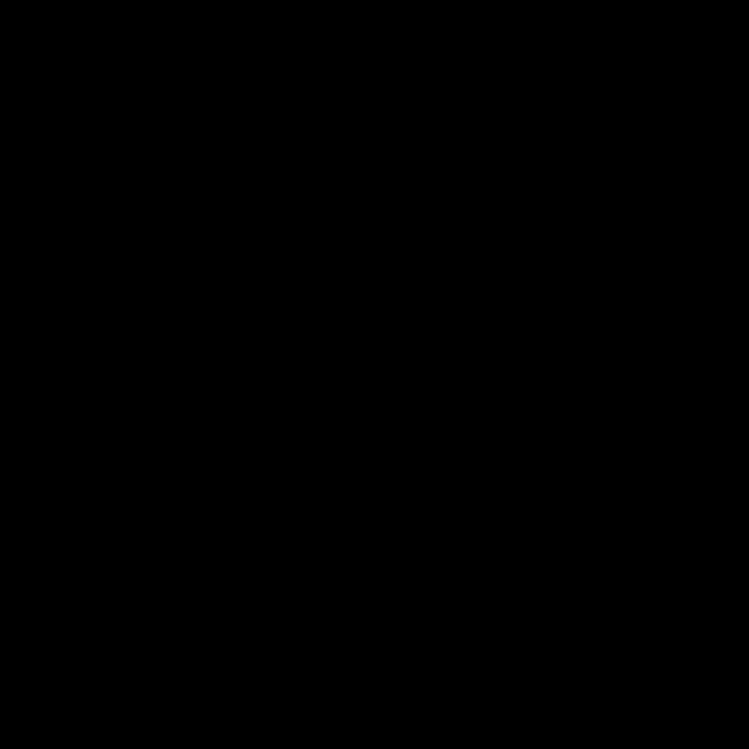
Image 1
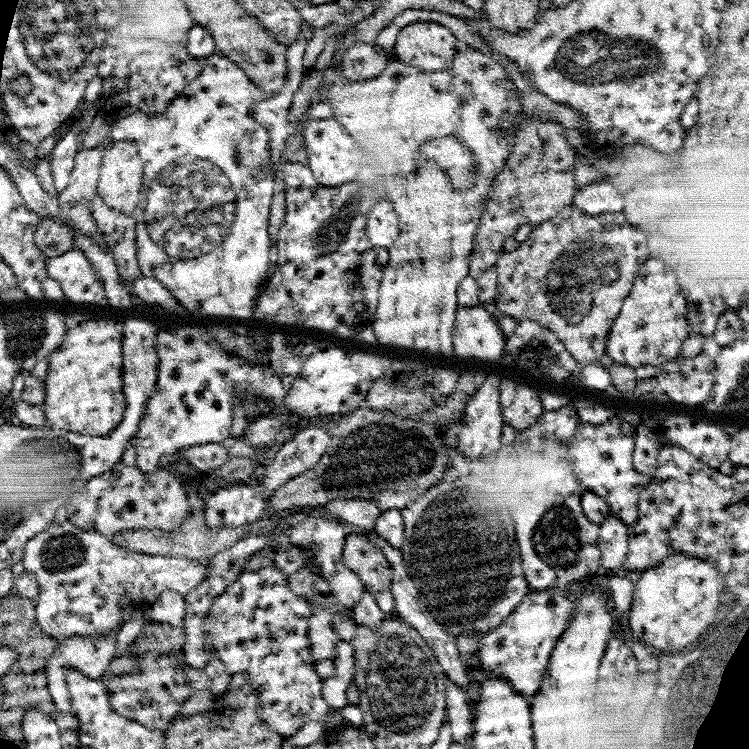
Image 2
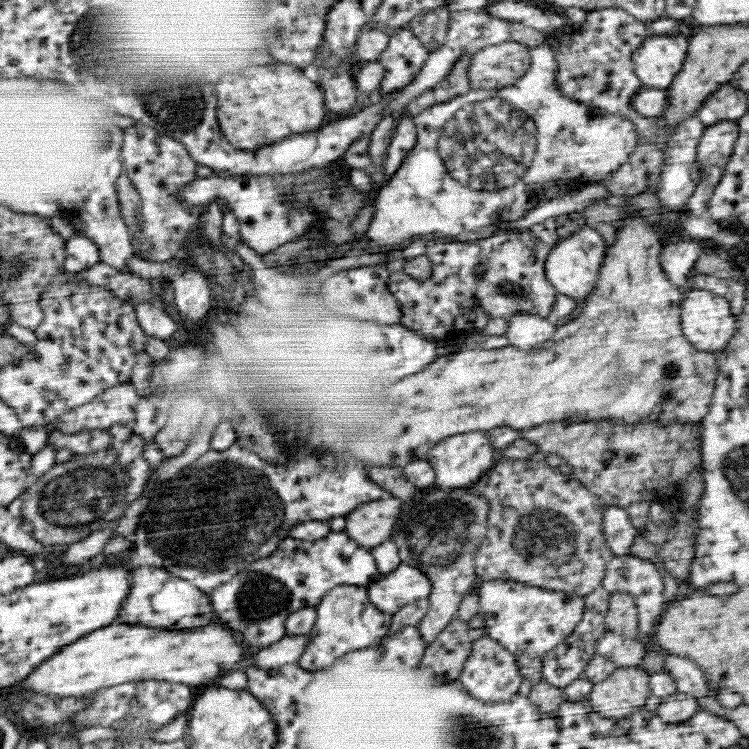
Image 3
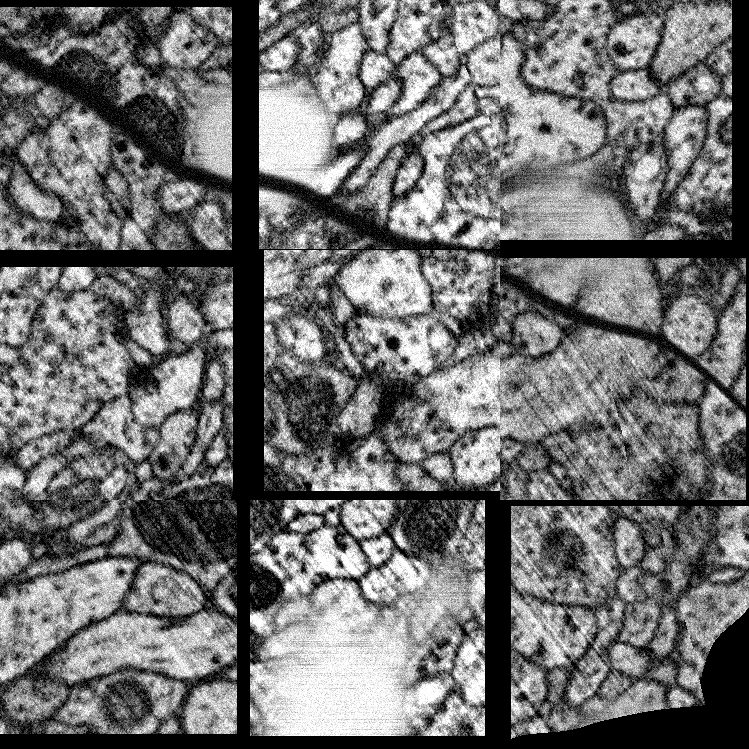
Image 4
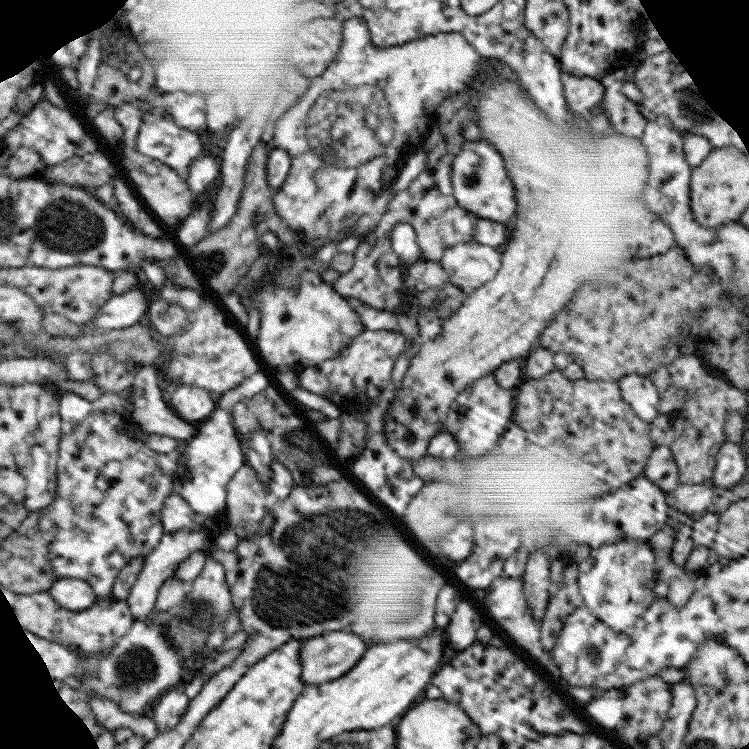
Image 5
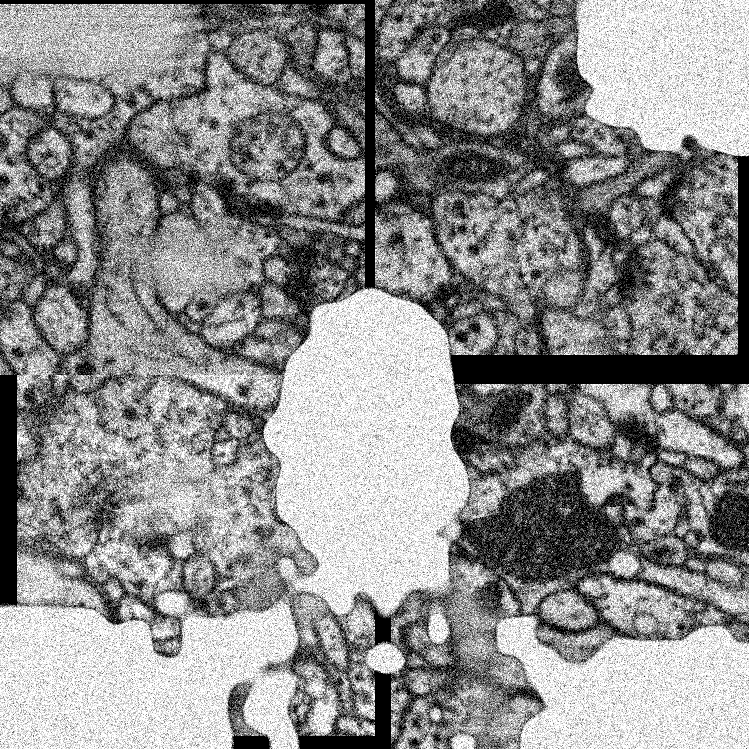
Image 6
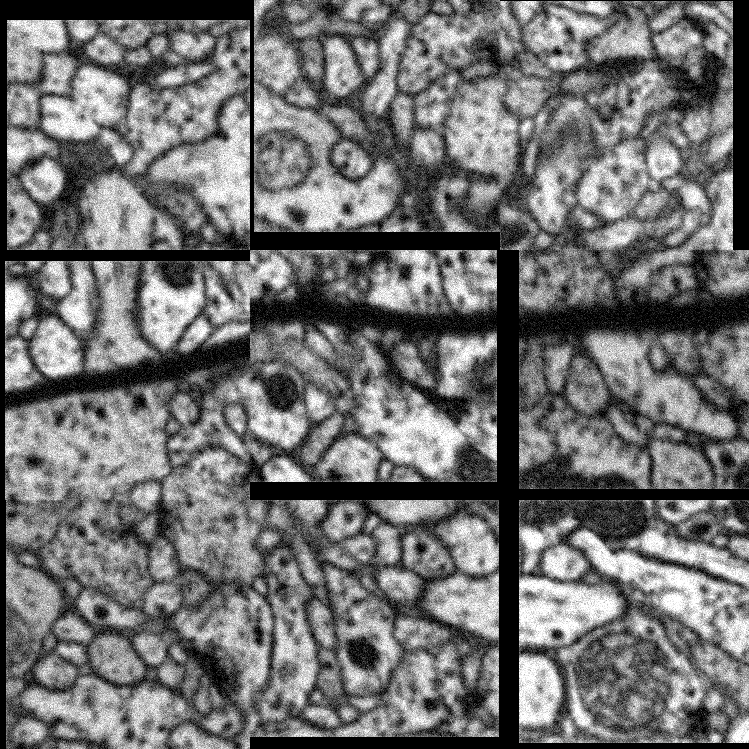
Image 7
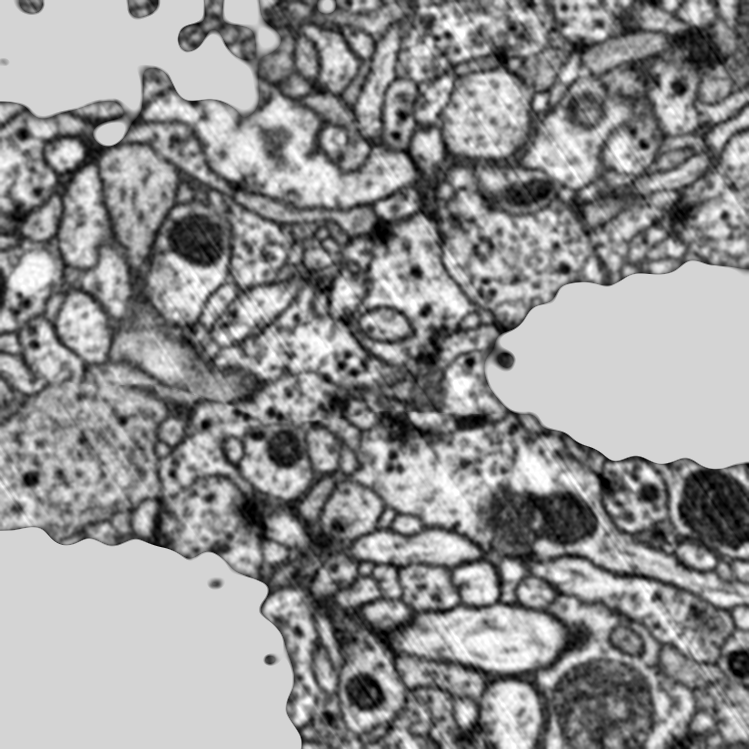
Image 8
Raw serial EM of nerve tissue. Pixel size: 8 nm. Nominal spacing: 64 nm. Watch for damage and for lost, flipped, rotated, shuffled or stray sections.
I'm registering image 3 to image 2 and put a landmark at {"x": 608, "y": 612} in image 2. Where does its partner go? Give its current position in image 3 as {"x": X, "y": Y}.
{"x": 208, "y": 673}

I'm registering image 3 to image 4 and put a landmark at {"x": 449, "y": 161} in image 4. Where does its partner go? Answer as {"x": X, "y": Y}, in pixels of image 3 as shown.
{"x": 443, "y": 134}

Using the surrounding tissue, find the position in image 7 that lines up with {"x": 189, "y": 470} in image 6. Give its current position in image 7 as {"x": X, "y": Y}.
{"x": 147, "y": 468}

